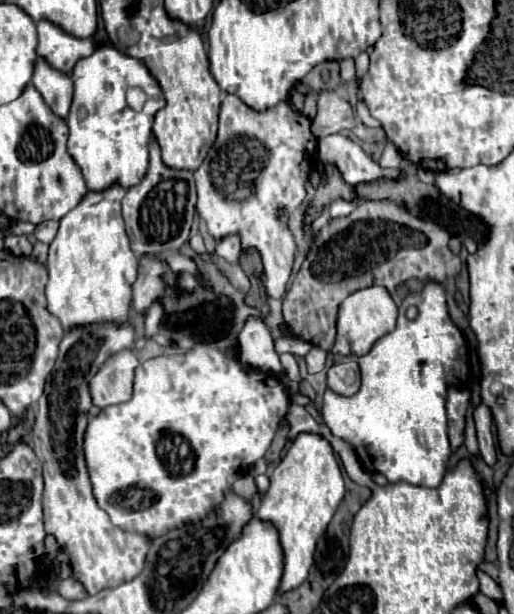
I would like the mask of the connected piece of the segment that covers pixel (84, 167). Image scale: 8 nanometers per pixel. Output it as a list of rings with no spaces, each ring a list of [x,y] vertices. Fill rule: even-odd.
[[[107,45],[97,47],[91,57],[81,59],[75,65],[71,79],[73,79],[73,85],[75,85],[75,97],[73,97],[71,113],[67,117],[67,125],[69,125],[67,149],[69,149],[69,155],[75,159],[75,163],[79,165],[87,189],[89,191],[105,191],[113,185],[121,185],[123,189],[139,185],[141,179],[147,173],[147,167],[149,167],[149,149],[147,149],[147,145],[149,145],[155,113],[165,107],[163,93],[161,93],[157,81],[151,77],[149,69],[145,67],[143,61],[133,59],[129,55],[123,55],[117,49],[107,47]],[[129,87],[139,87],[145,93],[149,93],[149,101],[147,101],[147,105],[143,107],[141,113],[131,111],[125,103],[125,93],[127,93]]]

